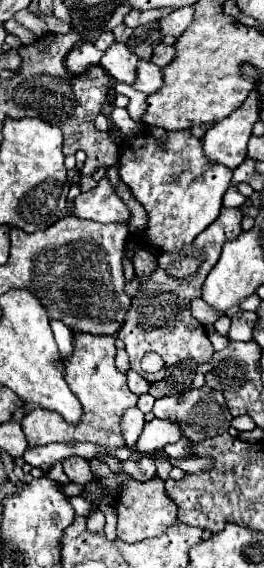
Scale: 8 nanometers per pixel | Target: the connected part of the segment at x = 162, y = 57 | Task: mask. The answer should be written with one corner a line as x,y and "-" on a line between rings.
157,44
153,50
153,64
157,64
159,68
171,64
171,60
175,58
175,48
167,46
167,44

